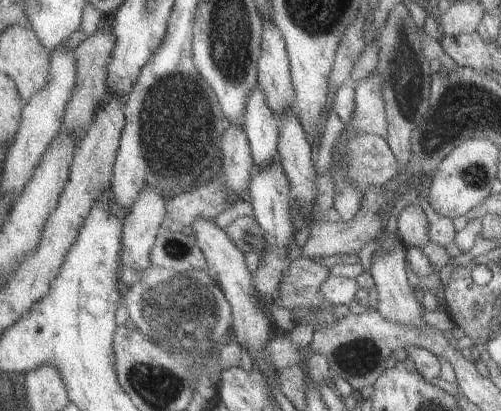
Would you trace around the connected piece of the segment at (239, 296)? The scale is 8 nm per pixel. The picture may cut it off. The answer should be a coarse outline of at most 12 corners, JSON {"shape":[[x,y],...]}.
{"shape":[[213,219],[192,236],[251,356],[275,329],[241,253]]}

